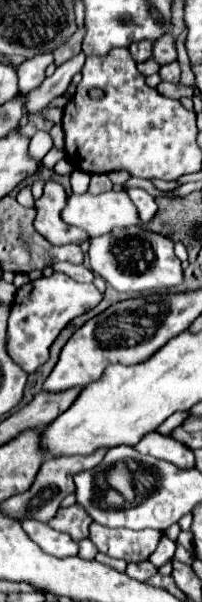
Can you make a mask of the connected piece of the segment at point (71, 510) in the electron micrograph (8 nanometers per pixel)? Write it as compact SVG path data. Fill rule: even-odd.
M69 506L69 508L59 508L57 514L49 520L49 526L69 534L71 538L75 538L75 542L81 542L85 538L89 538L89 524L93 522L93 518L83 512L83 506Z

